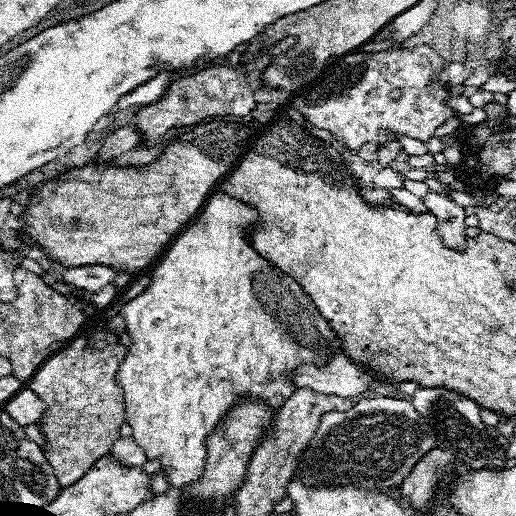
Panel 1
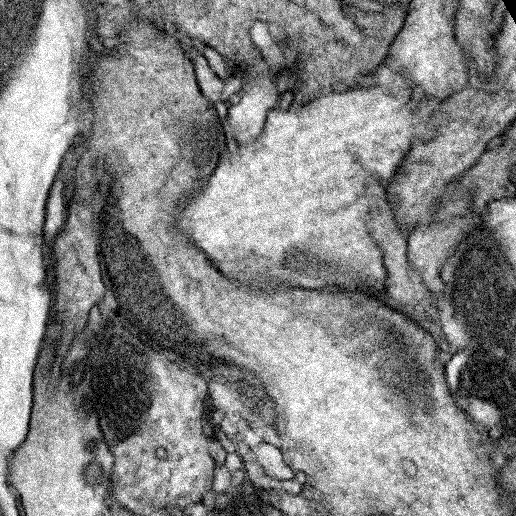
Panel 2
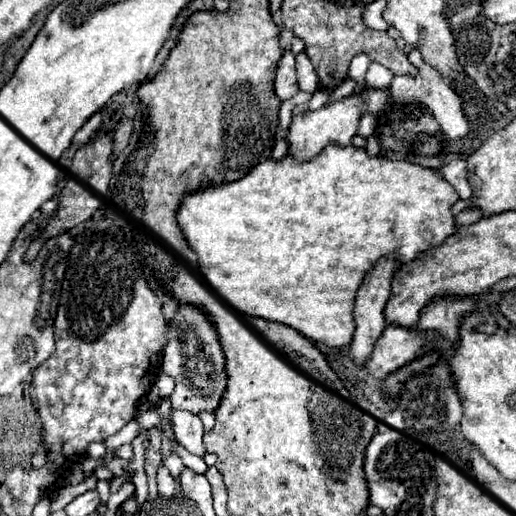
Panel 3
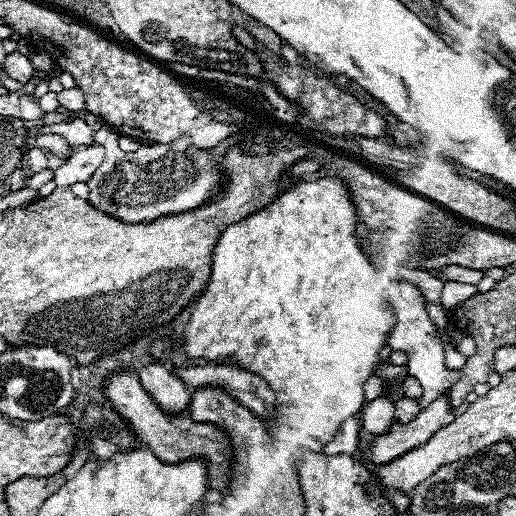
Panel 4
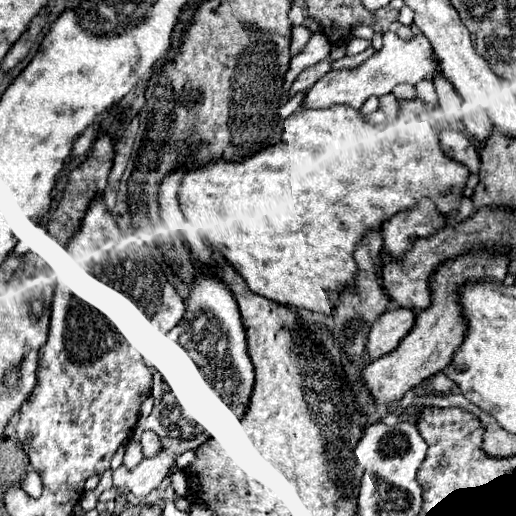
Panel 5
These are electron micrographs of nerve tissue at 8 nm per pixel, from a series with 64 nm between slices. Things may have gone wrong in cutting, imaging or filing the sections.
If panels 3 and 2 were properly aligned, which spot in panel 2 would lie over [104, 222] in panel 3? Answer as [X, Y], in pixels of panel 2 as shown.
[101, 316]

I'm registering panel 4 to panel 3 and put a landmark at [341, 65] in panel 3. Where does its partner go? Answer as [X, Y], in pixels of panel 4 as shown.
[463, 327]

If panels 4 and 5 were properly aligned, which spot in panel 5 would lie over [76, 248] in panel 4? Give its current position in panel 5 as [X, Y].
[266, 446]

